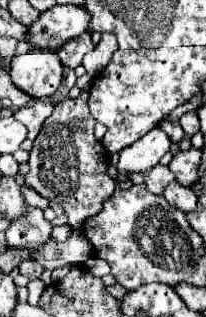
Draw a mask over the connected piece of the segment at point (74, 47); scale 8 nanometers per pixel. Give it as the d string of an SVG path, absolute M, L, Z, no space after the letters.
M84 33L84 35L68 41L62 49L58 49L58 57L60 57L62 65L66 65L70 69L76 69L78 65L82 65L82 57L92 49L94 49L94 45L90 41L90 35Z

